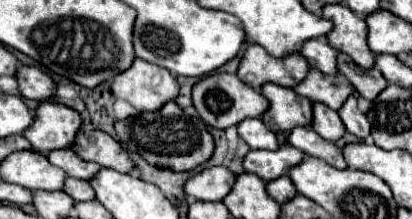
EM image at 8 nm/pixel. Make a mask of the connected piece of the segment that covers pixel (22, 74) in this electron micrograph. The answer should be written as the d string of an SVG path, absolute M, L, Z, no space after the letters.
M22 65L16 71L16 81L18 89L24 97L36 99L36 101L46 101L54 95L54 81L48 73L40 71L38 67L32 65Z

